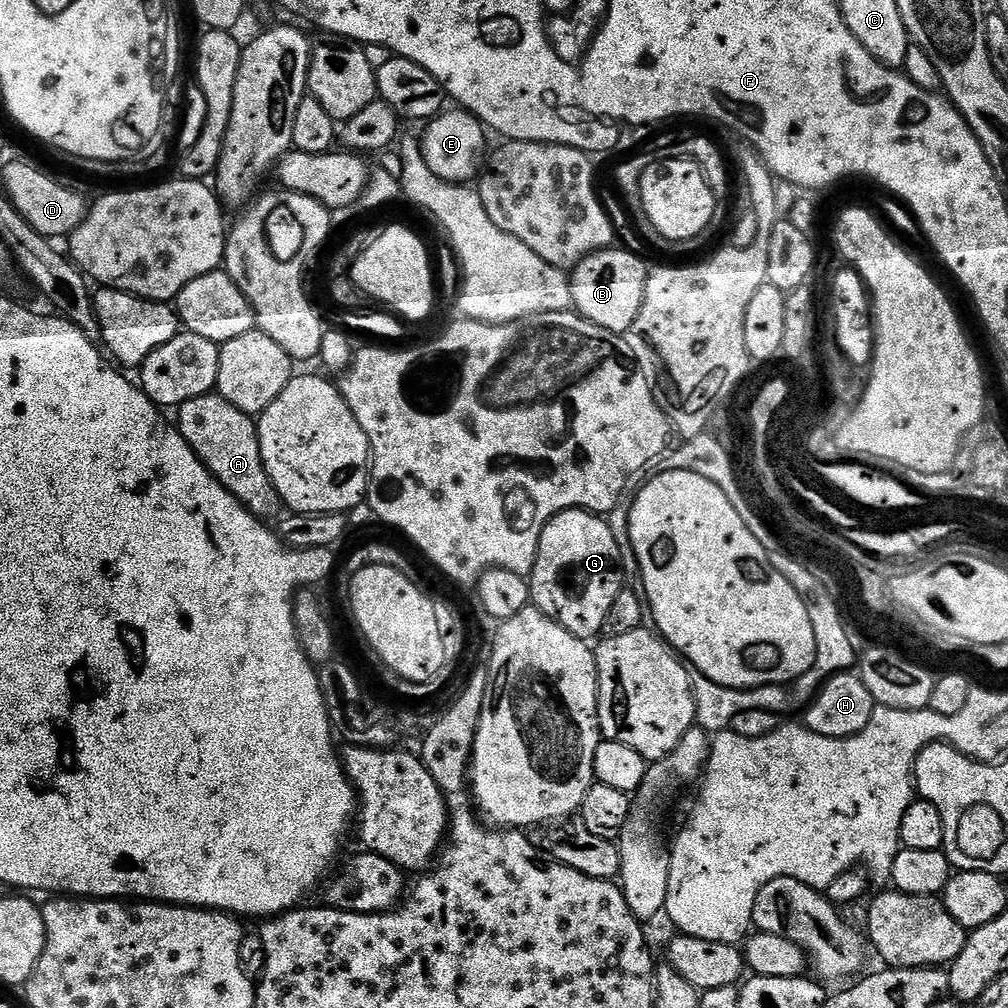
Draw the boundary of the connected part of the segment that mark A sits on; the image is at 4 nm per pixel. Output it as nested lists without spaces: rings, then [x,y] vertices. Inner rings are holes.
[[[211,391],[198,398],[190,398],[190,402],[182,402],[175,409],[174,424],[180,429],[182,438],[186,438],[190,450],[198,454],[206,470],[210,470],[212,477],[226,486],[226,490],[230,490],[238,502],[242,502],[246,511],[265,522],[275,521],[281,515],[282,501],[270,474],[264,468],[260,430],[254,417]]]

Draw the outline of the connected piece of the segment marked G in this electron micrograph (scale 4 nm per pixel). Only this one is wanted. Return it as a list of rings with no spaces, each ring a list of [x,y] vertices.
[[[567,508],[544,527],[530,577],[530,600],[554,622],[570,630],[570,634],[574,634],[579,640],[595,641],[603,633],[606,614],[610,614],[610,608],[614,606],[620,589],[625,584],[618,542],[614,542],[614,534],[603,515],[586,512],[583,508]]]

